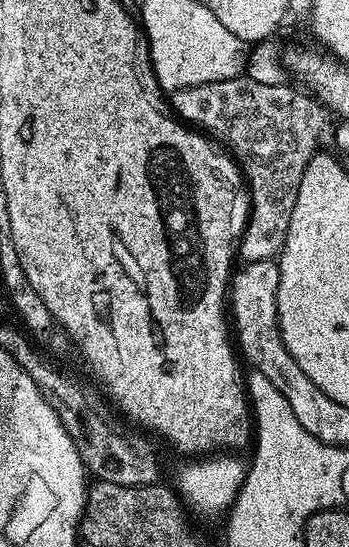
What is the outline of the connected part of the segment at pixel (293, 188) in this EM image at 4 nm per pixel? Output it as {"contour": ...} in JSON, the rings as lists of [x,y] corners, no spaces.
{"contour":[[[243,74],[220,82],[204,82],[200,86],[181,88],[169,97],[171,106],[175,108],[173,111],[187,125],[201,130],[207,137],[229,149],[246,177],[246,186],[250,190],[250,217],[246,219],[246,228],[236,245],[236,252],[247,264],[274,260],[281,253],[288,238],[288,222],[292,222],[292,206],[296,206],[300,178],[304,178],[308,162],[314,157],[314,153],[319,151],[321,144],[318,143],[325,136],[327,139],[328,129],[331,127],[331,117],[327,109],[305,91],[290,87],[289,83],[256,82],[250,75]]]}

